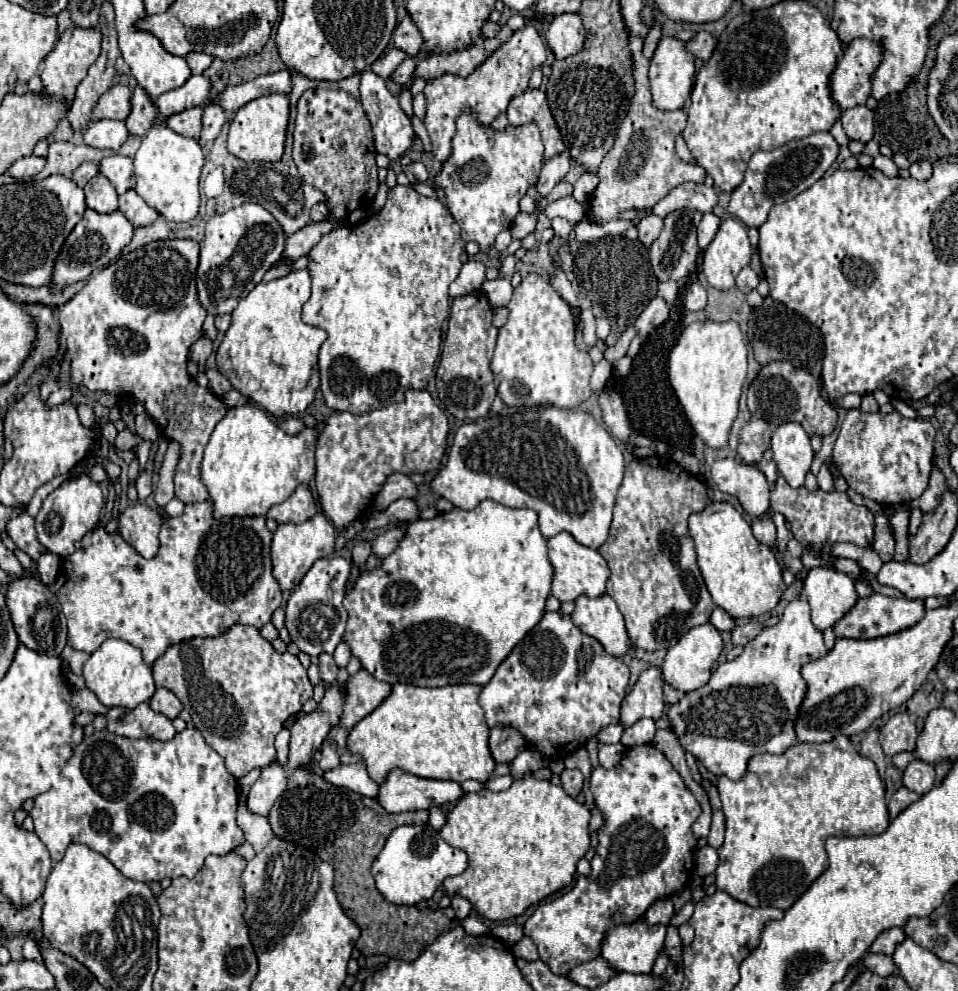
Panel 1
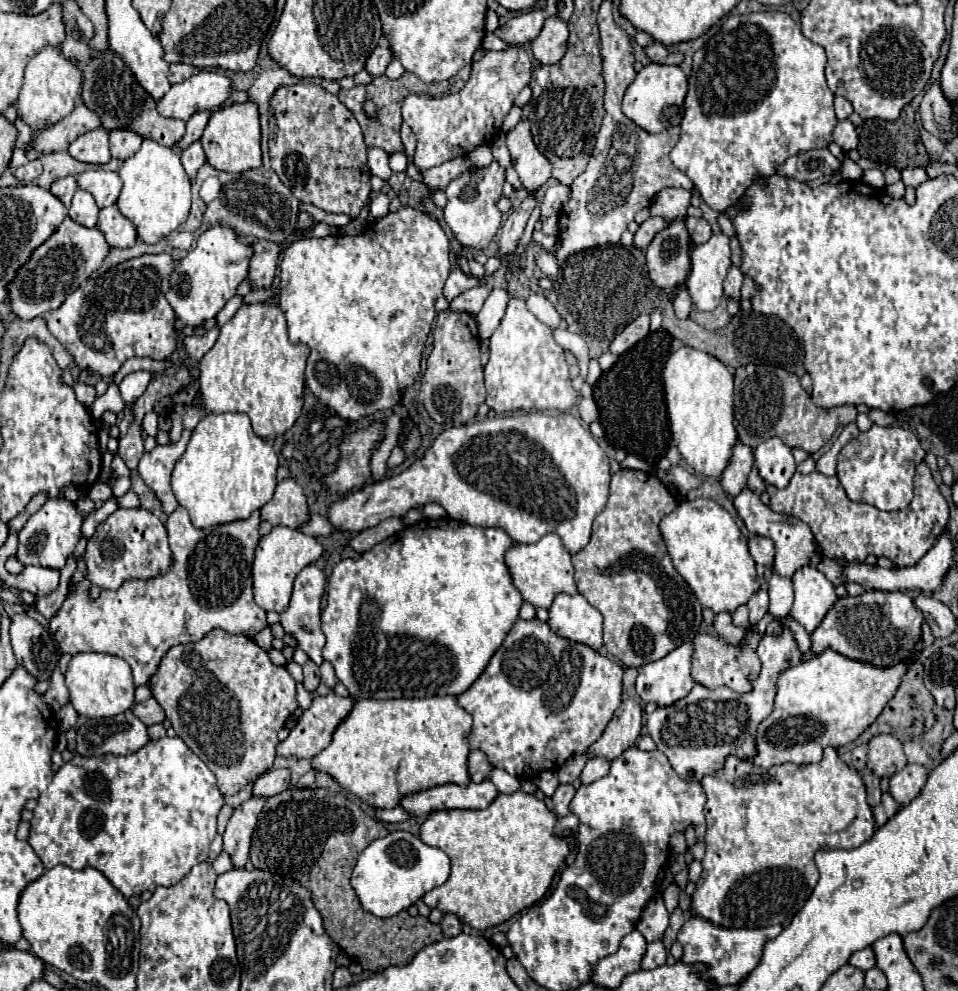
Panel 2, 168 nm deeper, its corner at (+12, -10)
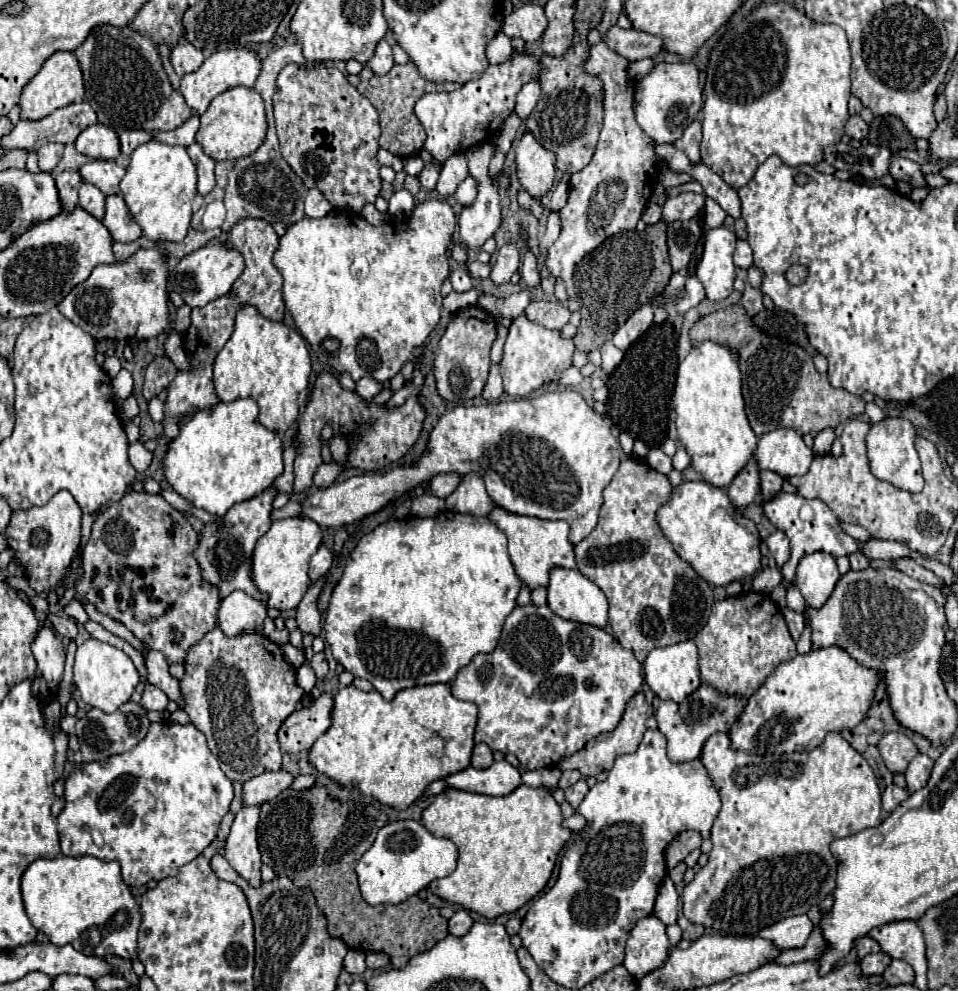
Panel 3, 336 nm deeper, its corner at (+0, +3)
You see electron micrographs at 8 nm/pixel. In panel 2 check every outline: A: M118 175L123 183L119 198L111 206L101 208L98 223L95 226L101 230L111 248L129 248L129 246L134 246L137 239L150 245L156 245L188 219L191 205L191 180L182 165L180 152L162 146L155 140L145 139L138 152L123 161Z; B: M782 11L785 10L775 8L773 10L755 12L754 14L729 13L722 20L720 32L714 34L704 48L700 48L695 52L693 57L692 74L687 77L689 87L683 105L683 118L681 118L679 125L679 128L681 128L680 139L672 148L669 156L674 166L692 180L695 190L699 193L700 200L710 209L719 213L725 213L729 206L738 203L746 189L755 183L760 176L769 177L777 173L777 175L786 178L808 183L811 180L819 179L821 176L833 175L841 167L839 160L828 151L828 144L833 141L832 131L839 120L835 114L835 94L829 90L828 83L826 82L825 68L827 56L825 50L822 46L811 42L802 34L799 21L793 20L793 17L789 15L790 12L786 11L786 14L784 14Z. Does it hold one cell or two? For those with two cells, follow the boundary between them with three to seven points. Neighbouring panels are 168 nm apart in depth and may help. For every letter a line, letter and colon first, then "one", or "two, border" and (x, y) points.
A: two, border (115, 203), (117, 208), (133, 224), (138, 238)
B: two, border (827, 147), (815, 147), (789, 156), (774, 170), (775, 172)

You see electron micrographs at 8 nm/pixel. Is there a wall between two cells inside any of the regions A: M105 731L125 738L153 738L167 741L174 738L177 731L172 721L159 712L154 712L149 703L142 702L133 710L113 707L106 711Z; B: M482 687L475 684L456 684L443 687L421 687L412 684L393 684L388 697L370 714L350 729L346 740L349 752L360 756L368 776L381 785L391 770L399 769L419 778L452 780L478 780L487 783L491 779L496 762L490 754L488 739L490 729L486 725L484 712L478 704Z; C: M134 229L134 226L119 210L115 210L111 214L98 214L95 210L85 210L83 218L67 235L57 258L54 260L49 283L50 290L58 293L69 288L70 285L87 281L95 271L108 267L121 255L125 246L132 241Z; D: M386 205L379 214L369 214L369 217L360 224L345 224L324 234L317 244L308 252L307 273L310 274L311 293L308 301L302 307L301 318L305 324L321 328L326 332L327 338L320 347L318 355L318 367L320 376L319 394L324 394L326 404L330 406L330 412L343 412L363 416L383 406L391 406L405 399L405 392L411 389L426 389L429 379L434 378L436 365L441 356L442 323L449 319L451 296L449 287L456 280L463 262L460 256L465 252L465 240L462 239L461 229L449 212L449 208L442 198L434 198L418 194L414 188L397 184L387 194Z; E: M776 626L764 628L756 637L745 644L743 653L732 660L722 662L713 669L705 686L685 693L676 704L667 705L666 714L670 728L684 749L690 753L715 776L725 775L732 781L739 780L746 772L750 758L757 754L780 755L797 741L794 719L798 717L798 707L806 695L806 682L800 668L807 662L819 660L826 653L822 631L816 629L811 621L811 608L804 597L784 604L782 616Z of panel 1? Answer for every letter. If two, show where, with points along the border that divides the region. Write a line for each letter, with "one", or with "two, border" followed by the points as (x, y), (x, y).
A: one
B: one
C: one
D: one
E: one

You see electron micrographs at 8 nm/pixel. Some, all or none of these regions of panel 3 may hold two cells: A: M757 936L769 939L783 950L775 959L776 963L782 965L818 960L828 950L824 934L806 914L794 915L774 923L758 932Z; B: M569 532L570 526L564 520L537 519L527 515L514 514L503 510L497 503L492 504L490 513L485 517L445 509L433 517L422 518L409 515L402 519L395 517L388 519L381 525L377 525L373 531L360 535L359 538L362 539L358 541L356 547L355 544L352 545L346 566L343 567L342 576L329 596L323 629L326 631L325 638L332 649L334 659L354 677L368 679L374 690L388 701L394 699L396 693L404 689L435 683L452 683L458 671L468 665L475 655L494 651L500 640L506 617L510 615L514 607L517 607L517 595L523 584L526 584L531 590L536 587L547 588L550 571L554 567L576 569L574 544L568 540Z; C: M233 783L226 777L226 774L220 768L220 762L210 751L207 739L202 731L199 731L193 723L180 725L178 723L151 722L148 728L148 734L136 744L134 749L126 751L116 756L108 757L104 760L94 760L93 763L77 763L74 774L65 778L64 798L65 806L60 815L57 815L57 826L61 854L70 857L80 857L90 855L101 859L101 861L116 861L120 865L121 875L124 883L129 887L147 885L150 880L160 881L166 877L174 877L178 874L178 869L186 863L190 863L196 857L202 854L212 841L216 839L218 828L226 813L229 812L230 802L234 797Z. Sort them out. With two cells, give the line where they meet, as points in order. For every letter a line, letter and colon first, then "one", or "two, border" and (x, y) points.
A: two, border (815, 927), (802, 946), (783, 950)
B: two, border (487, 516), (505, 534), (509, 560), (515, 570), (515, 574), (523, 583)
C: one

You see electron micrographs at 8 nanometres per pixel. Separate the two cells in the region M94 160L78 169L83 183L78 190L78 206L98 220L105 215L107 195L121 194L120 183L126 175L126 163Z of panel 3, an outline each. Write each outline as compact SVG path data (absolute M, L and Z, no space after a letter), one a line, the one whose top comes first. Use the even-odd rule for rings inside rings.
M94 160L78 169L83 182L98 187L105 196L121 194L120 183L126 175L126 163L115 160Z
M83 182L78 190L78 206L98 220L105 215L106 196L98 187Z

